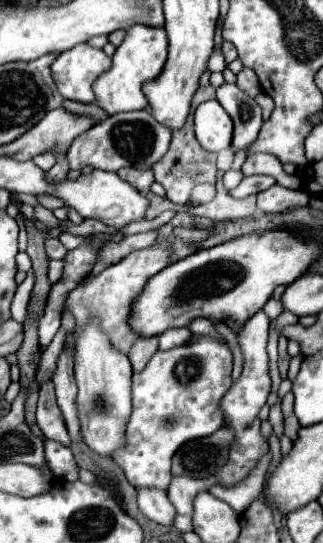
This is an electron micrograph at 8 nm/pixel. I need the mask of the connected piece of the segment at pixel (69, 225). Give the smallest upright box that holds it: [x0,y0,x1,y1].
[61,220,119,238]

